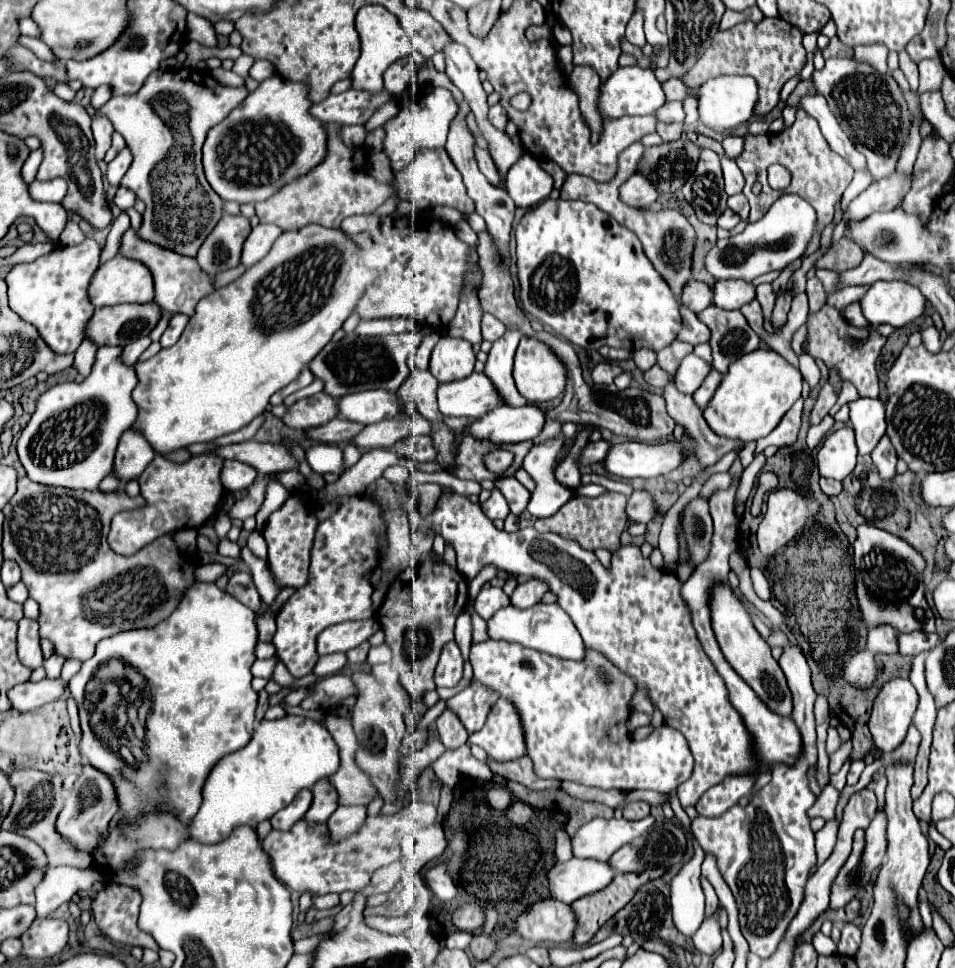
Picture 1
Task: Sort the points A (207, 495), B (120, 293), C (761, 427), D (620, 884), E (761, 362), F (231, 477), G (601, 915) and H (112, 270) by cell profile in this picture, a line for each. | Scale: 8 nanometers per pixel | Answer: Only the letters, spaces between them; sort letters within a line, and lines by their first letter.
A
B H
C E
D G
F

